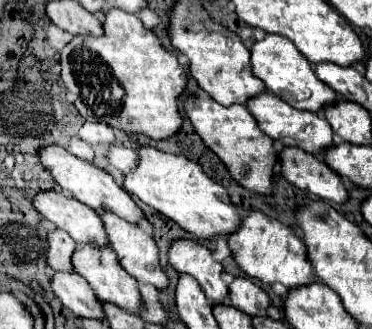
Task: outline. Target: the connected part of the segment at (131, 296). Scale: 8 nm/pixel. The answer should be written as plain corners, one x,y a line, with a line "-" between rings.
81,243
77,245
77,249
73,251
73,257
71,257
71,263
75,267
75,273
79,273
81,277
87,279
87,283
91,285
93,293
97,295
97,299
101,301
109,301
109,303
115,303
119,305
121,309
127,309
131,313
137,313
141,309
141,295
139,295
139,287
137,287
137,281
119,267
119,261
117,261
117,255
111,247
95,247
95,245
87,245
87,243

